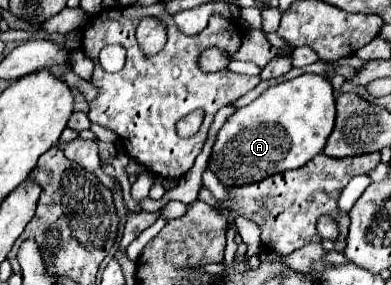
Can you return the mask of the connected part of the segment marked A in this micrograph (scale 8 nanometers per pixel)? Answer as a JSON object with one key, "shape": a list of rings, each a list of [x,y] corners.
{"shape":[[[301,74],[269,86],[249,106],[235,110],[215,136],[207,168],[227,188],[253,184],[267,176],[301,168],[323,150],[333,124],[335,94],[331,82],[319,74]]]}

